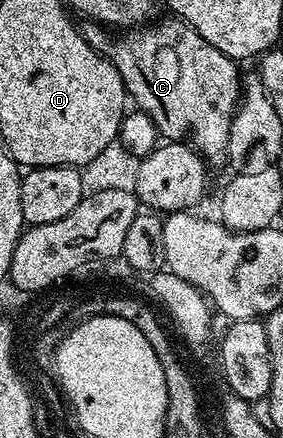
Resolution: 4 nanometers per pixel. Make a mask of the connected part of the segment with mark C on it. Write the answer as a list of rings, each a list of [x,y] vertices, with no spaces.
[[[180,19],[168,20],[158,25],[130,27],[114,41],[114,34],[103,25],[86,24],[83,32],[91,48],[113,62],[132,104],[134,101],[133,105],[154,121],[162,138],[188,142],[206,162],[224,162],[233,117],[241,99],[242,70],[237,70],[234,58],[211,47],[190,25]]]

